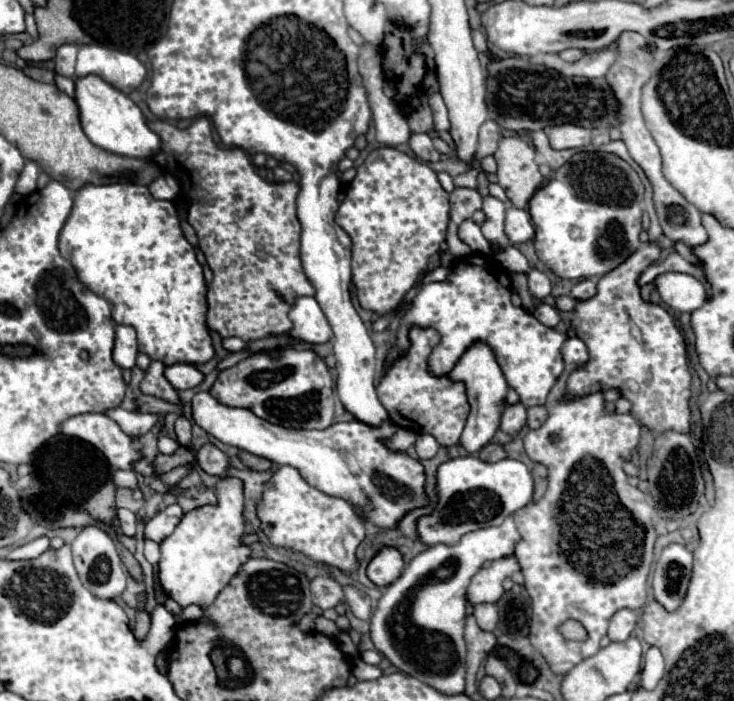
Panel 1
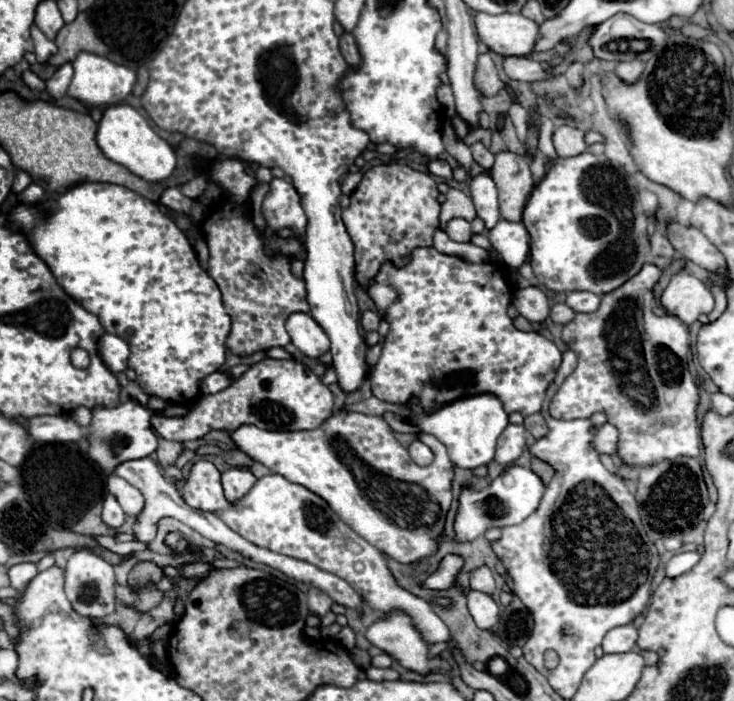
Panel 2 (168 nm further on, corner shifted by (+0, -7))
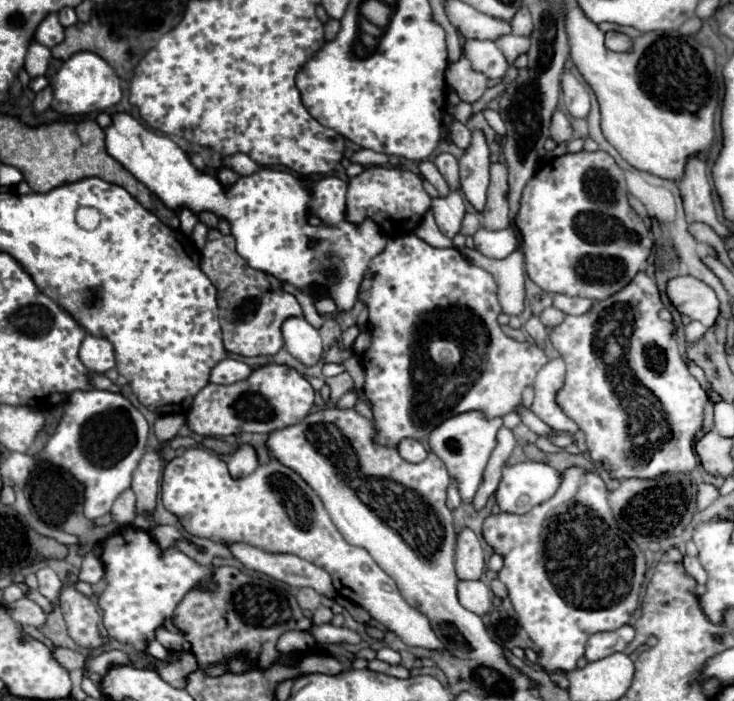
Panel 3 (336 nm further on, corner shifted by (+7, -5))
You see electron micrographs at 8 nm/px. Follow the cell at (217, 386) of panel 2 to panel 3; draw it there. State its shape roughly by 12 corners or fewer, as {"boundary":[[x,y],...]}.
{"boundary":[[224,359],[210,371],[210,383],[246,379],[252,367]]}

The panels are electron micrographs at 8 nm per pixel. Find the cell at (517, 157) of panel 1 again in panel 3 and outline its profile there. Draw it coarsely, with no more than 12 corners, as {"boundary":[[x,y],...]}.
{"boundary":[[490,165],[486,229],[504,229],[508,217],[508,167]]}

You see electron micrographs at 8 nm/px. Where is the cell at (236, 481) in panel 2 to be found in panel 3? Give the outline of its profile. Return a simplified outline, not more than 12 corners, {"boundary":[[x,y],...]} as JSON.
{"boundary":[[248,445],[228,457],[232,479],[246,477],[258,467]]}

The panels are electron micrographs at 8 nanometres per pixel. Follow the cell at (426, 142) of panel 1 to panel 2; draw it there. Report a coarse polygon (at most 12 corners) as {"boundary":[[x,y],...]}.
{"boundary":[[433,159],[427,169],[447,181],[453,179],[453,169],[447,161]]}

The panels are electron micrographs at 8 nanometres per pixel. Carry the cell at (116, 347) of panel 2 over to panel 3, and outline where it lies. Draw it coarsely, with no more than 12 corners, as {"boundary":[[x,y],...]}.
{"boundary":[[88,335],[80,361],[92,373],[116,365],[114,347],[104,337]]}

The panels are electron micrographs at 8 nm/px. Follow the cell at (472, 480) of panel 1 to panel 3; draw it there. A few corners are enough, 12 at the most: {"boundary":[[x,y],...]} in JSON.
{"boundary":[[524,461],[506,465],[494,493],[500,511],[528,513],[550,499],[560,473]]}

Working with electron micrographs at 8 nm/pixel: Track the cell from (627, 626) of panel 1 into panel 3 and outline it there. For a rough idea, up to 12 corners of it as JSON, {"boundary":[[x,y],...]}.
{"boundary":[[634,629],[594,633],[586,645],[586,659],[598,661],[624,651]]}

